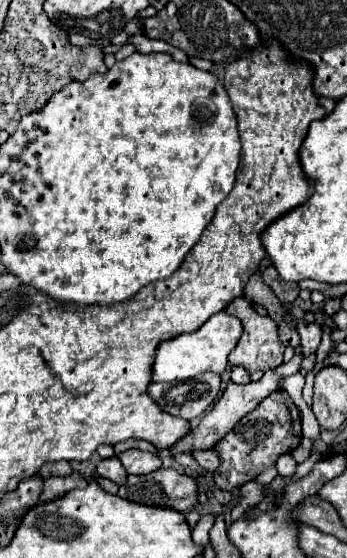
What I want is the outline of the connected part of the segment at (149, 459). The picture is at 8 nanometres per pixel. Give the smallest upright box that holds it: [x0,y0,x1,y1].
[118,449,162,475]

